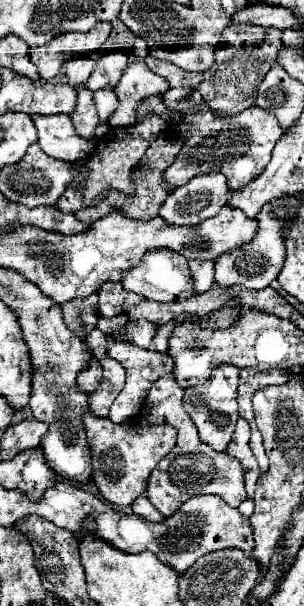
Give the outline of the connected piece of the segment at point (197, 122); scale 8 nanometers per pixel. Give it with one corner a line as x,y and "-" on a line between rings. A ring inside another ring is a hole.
149,97
141,103
139,119
149,113
161,113
163,117
167,117
171,121
171,129
179,131
179,135
185,137
185,145
183,145
181,153
177,155
175,163
165,171
165,181
171,187
185,185
187,181
191,181
197,175
219,171
219,173
225,173
227,183
229,183
229,195
231,195
235,189
245,187
253,177
257,177
257,173
261,173
261,169
265,169
265,165
271,161
271,151
273,151
275,143
283,135
283,129
279,125
277,117
273,117
273,113
269,113
257,105
251,105
243,113
229,117
229,119
213,117
213,113
207,109
207,103
203,103
201,107
203,109
197,111
197,109
193,109
191,99
185,99
179,105
179,113
167,113
161,97

